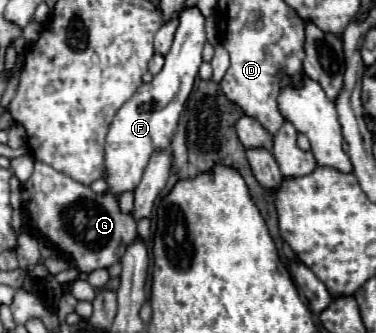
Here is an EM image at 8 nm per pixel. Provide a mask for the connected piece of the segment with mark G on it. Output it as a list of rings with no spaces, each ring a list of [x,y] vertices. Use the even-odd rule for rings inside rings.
[[[35,162],[31,178],[23,184],[21,198],[41,240],[51,242],[59,254],[77,262],[77,268],[87,274],[115,264],[137,236],[137,220],[121,212],[115,194],[95,194],[89,186],[45,166],[45,162]]]

